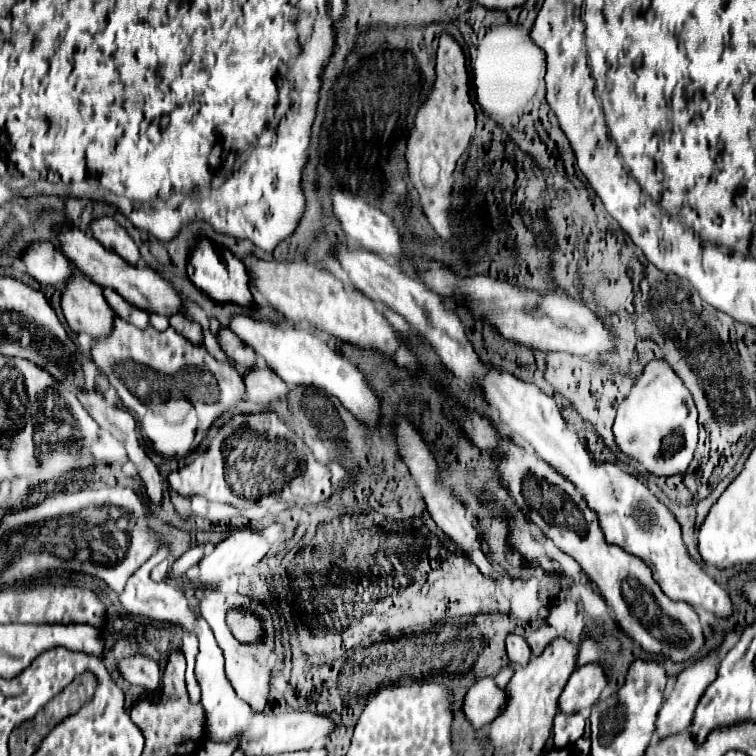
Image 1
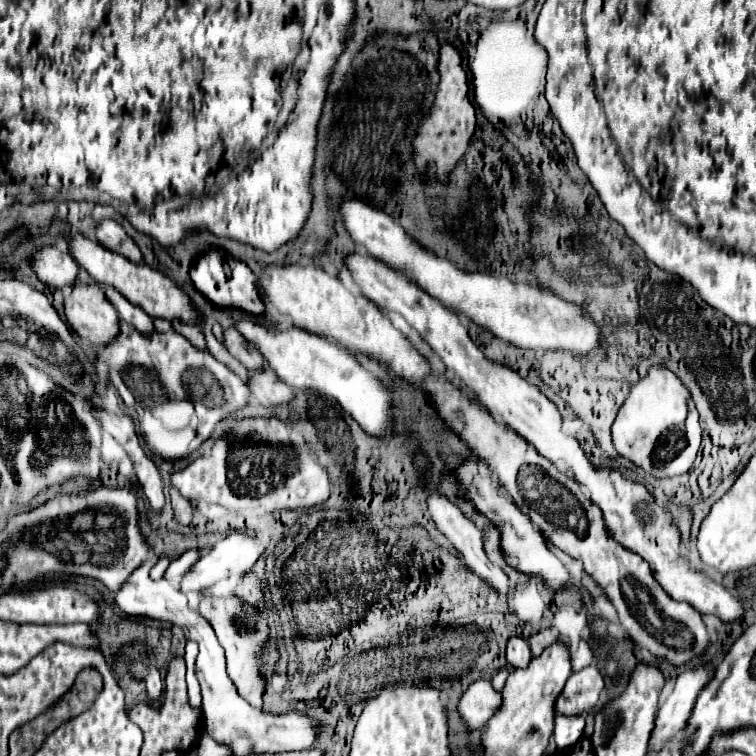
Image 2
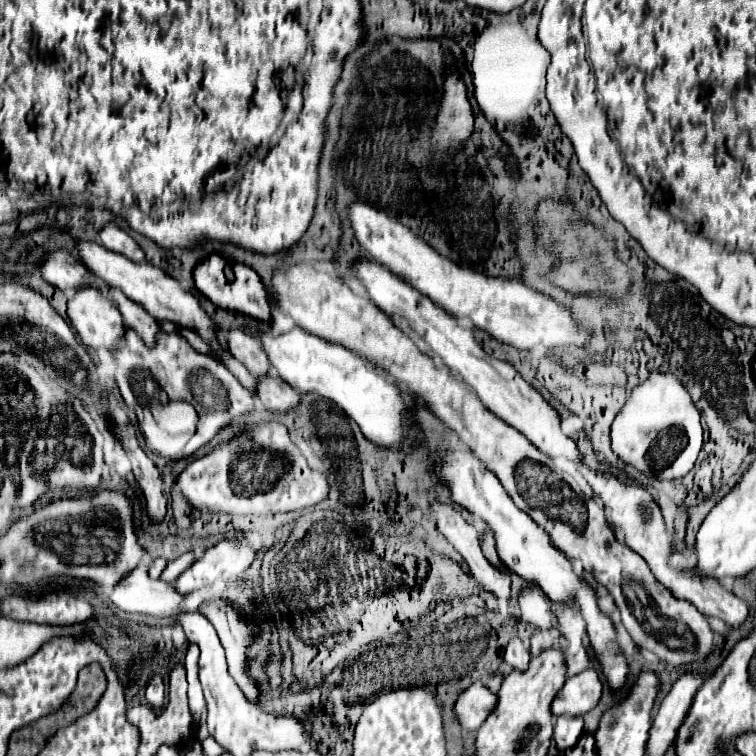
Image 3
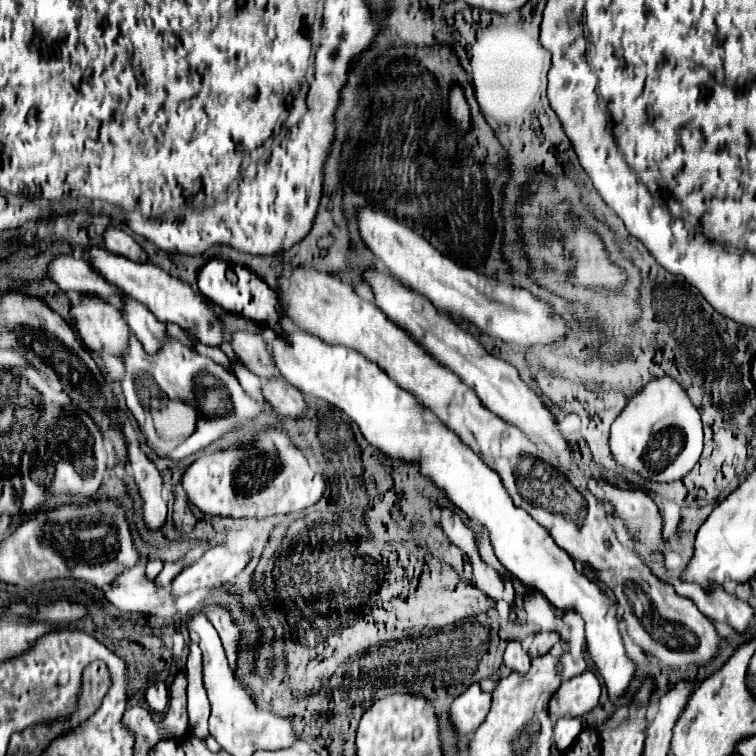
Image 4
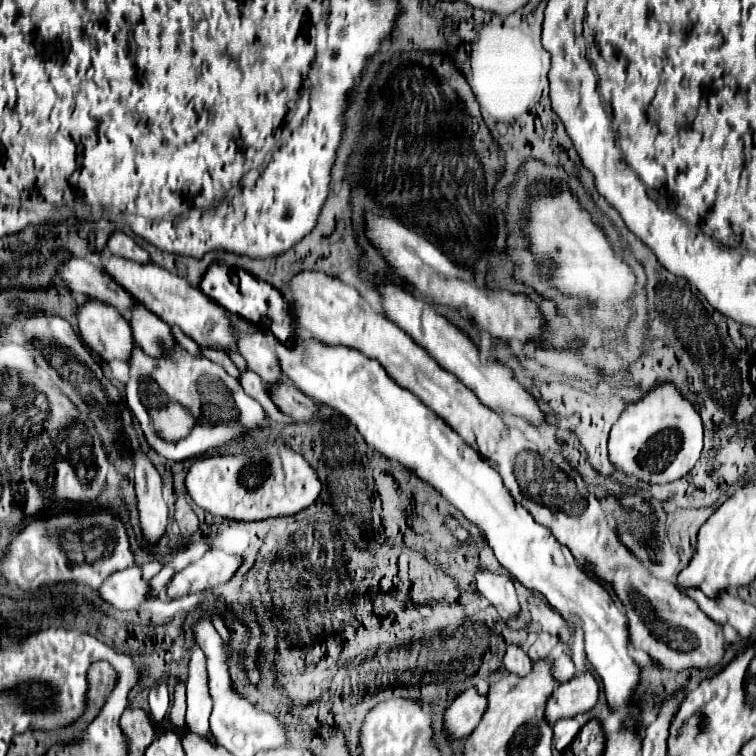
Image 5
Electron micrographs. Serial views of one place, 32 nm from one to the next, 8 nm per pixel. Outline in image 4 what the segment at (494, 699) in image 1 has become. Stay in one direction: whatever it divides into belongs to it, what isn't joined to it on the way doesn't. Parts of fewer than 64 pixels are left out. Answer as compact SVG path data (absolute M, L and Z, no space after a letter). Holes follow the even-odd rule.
M474 682L466 692L462 692L450 708L452 724L458 728L458 734L472 734L488 714L492 704L492 694L484 692L478 682Z

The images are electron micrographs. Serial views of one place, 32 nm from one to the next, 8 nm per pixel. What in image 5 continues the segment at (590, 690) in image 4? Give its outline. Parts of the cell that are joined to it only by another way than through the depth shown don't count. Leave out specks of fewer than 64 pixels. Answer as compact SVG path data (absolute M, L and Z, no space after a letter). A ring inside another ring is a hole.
M584 672L564 684L558 686L548 698L546 718L554 724L558 718L574 718L578 714L586 714L598 702L600 686L592 672Z

